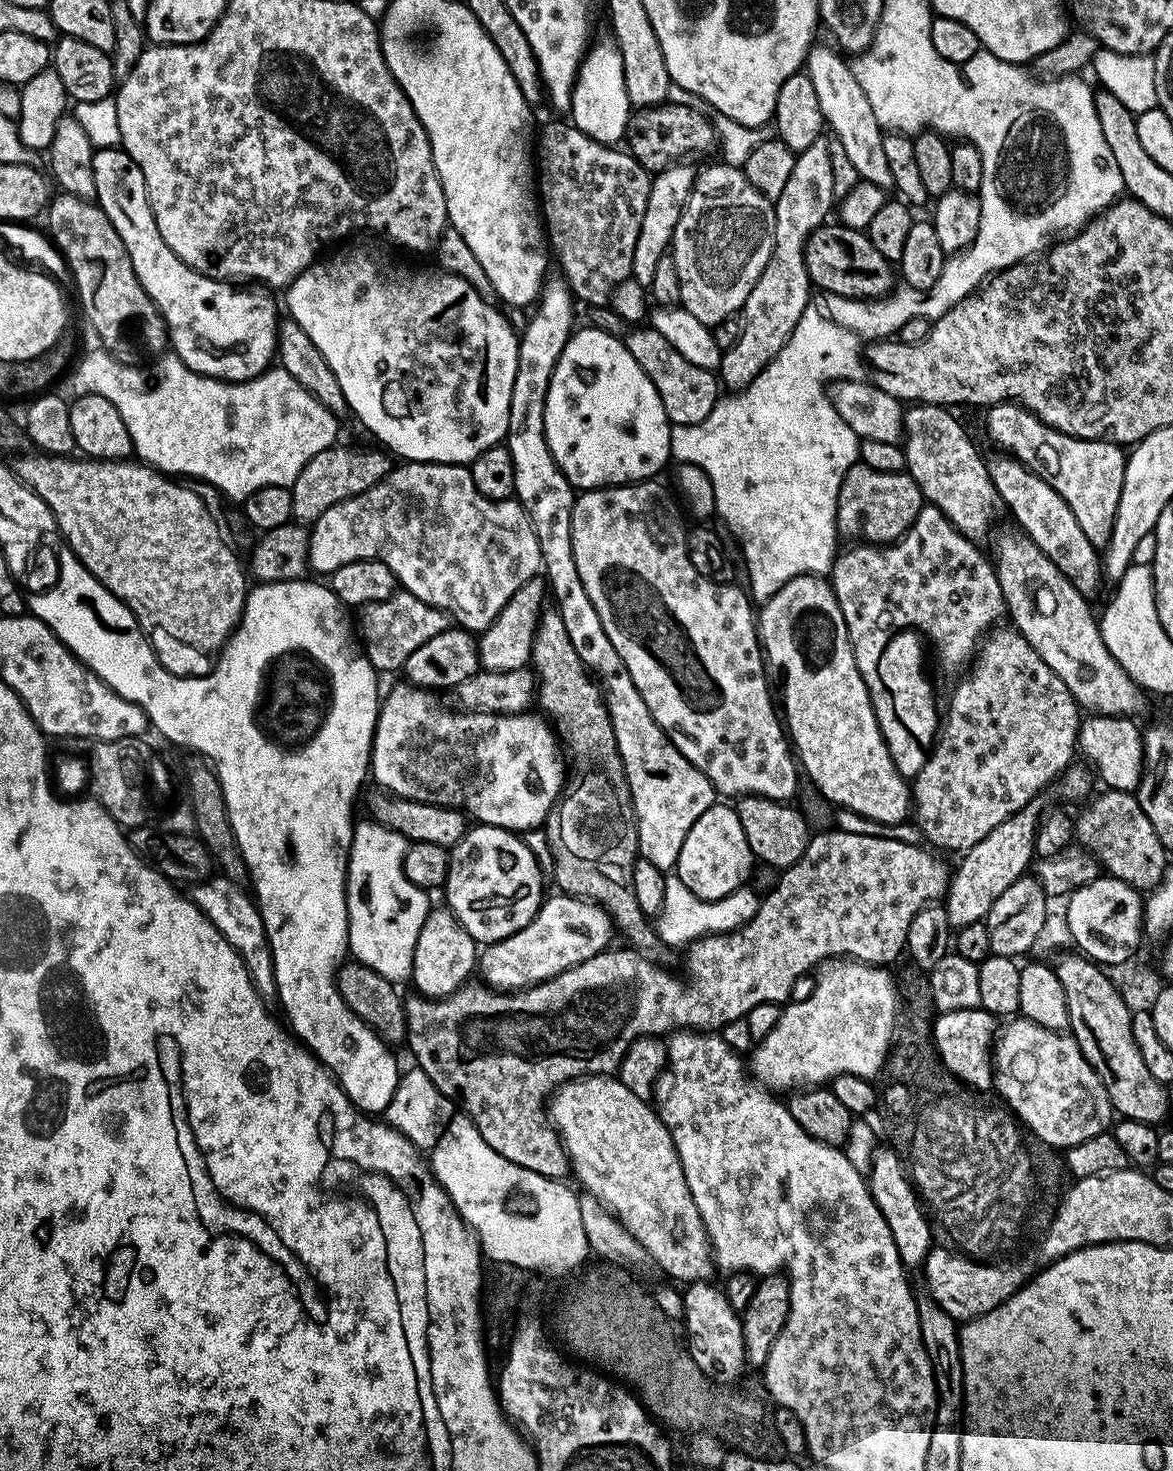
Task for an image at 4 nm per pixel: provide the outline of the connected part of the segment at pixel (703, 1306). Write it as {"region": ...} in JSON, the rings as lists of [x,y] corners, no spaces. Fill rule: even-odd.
{"region":[[[693,1280],[683,1289],[682,1328],[685,1328],[683,1331],[686,1333],[688,1353],[692,1355],[692,1361],[698,1366],[698,1370],[702,1370],[702,1374],[717,1385],[728,1386],[724,1384],[734,1383],[746,1372],[741,1313],[731,1308],[723,1287],[715,1288],[714,1285],[715,1283],[706,1280]]]}

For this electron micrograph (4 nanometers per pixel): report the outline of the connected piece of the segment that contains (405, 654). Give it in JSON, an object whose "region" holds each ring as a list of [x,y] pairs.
{"region":[[[397,590],[393,596],[386,598],[382,602],[370,602],[363,605],[359,609],[360,612],[360,628],[358,624],[358,636],[362,641],[364,653],[367,654],[368,660],[372,663],[372,667],[377,673],[392,672],[403,669],[406,658],[410,658],[410,654],[414,654],[414,650],[418,650],[418,646],[422,646],[425,642],[430,642],[430,638],[434,638],[434,634],[442,634],[442,630],[446,630],[450,626],[450,617],[448,613],[440,608],[430,606],[426,602],[422,602],[422,598],[414,598],[414,594]]]}

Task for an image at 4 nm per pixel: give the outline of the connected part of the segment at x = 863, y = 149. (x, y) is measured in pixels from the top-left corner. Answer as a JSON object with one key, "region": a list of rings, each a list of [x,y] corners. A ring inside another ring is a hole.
{"region":[[[813,43],[808,52],[806,71],[818,93],[818,106],[822,106],[825,125],[830,129],[831,135],[842,142],[854,170],[858,170],[862,180],[874,182],[874,186],[885,190],[891,189],[894,178],[886,162],[886,153],[882,151],[885,129],[880,127],[878,118],[874,118],[874,110],[866,99],[862,86],[858,86],[858,78],[854,78],[851,63],[847,59],[844,61],[845,57],[835,47],[827,48],[820,43]]]}

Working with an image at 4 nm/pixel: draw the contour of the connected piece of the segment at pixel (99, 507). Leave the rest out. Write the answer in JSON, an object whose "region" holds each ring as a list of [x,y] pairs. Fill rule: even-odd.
{"region":[[[20,454],[15,457],[16,464],[14,463],[14,471],[16,477],[20,479],[22,483],[27,486],[27,488],[29,488],[30,490],[34,490],[34,494],[38,494],[38,498],[42,498],[42,502],[46,502],[46,506],[50,506],[52,508],[52,511],[56,513],[56,527],[58,529],[59,535],[64,535],[65,538],[68,539],[70,543],[72,543],[71,555],[75,557],[75,559],[81,560],[86,566],[86,570],[90,574],[94,574],[94,578],[98,578],[98,582],[102,582],[102,586],[106,586],[106,590],[110,590],[111,592],[113,592],[114,595],[117,596],[117,598],[121,600],[122,603],[125,604],[130,611],[132,611],[132,615],[137,625],[145,624],[145,626],[148,628],[161,628],[161,630],[164,631],[166,635],[173,636],[173,638],[176,639],[178,643],[189,644],[190,647],[197,648],[197,650],[200,652],[213,651],[212,653],[215,653],[217,650],[224,647],[224,643],[226,643],[228,641],[228,637],[236,631],[240,623],[240,615],[244,612],[244,599],[249,594],[250,584],[249,581],[246,579],[245,565],[243,568],[243,566],[240,565],[238,561],[236,561],[236,555],[238,555],[237,549],[233,547],[233,545],[229,543],[229,541],[229,545],[226,541],[224,541],[225,533],[222,531],[222,528],[222,533],[220,533],[220,528],[218,525],[216,525],[215,518],[212,517],[210,513],[208,513],[208,508],[206,505],[204,505],[203,498],[200,497],[194,489],[187,488],[187,486],[184,485],[187,483],[177,482],[175,479],[173,479],[171,475],[158,471],[156,468],[153,468],[151,464],[137,462],[135,459],[132,458],[129,458],[127,460],[94,460],[91,458],[79,458],[80,460],[75,460],[77,457],[72,454],[69,454],[67,456],[53,456],[51,454],[35,454],[36,456],[28,455],[32,454]]]}

